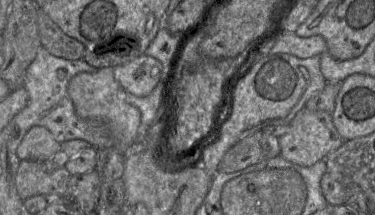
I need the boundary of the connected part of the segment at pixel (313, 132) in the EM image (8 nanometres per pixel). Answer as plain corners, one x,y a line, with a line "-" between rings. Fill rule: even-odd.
301,109
290,130
279,137
280,155
299,166
312,166
338,149
344,139
338,133
331,113

